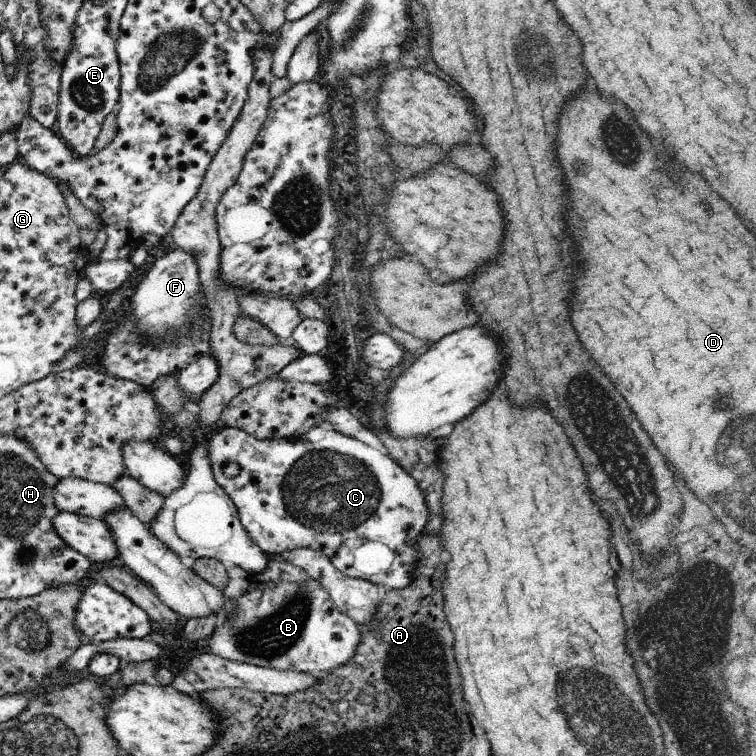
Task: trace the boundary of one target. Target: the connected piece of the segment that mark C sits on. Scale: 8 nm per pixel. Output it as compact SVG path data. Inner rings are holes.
M232 426L215 427L209 432L206 438L206 448L208 448L208 460L215 482L230 496L232 502L236 506L238 518L244 530L253 542L268 556L283 557L288 552L292 552L298 548L310 548L322 551L323 554L334 564L334 568L348 578L360 578L368 580L376 586L386 586L386 588L406 588L412 582L412 574L416 570L416 542L418 538L424 534L426 524L428 524L428 508L426 508L426 500L424 494L420 492L418 484L412 476L406 474L404 470L392 459L388 454L367 446L354 437L348 437L333 428L327 426L314 426L304 434L292 436L292 438L266 438L266 440L258 440L250 434L246 434L240 428L232 428ZM227 463L236 463L239 466L239 474L235 477L227 478L223 469Z

